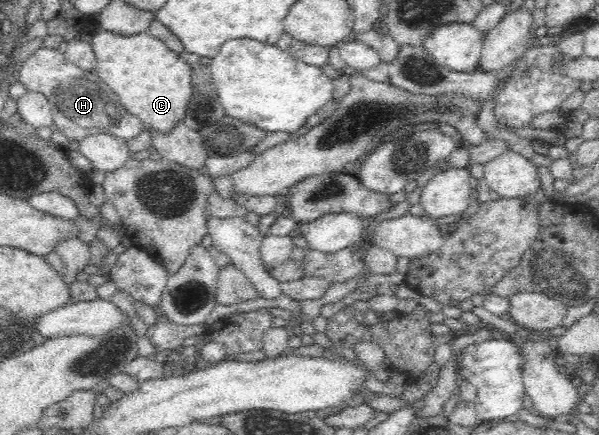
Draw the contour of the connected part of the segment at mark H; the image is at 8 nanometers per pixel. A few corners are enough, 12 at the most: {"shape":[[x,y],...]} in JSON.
{"shape":[[41,46],[18,72],[66,138],[142,132],[98,75]]}

